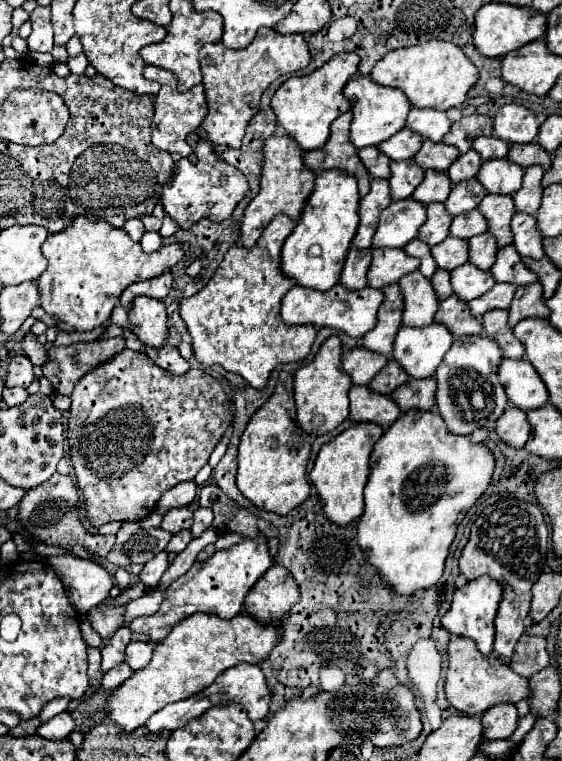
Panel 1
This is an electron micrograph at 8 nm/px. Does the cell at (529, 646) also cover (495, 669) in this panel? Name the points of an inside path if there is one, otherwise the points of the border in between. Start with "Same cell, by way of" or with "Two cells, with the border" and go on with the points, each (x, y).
Two cells, with the border (509, 665), (510, 669), (512, 669), (514, 673), (517, 673), (522, 677), (529, 678)

